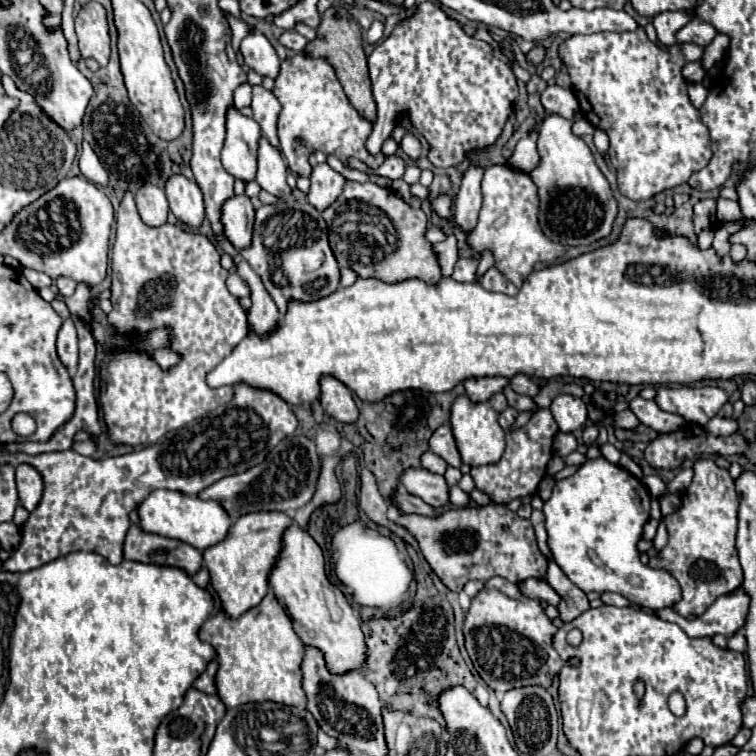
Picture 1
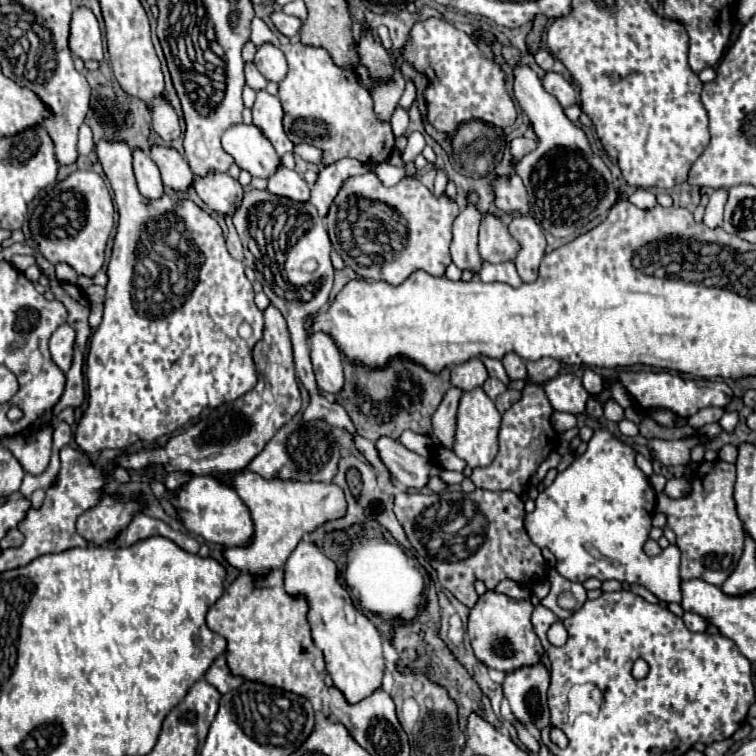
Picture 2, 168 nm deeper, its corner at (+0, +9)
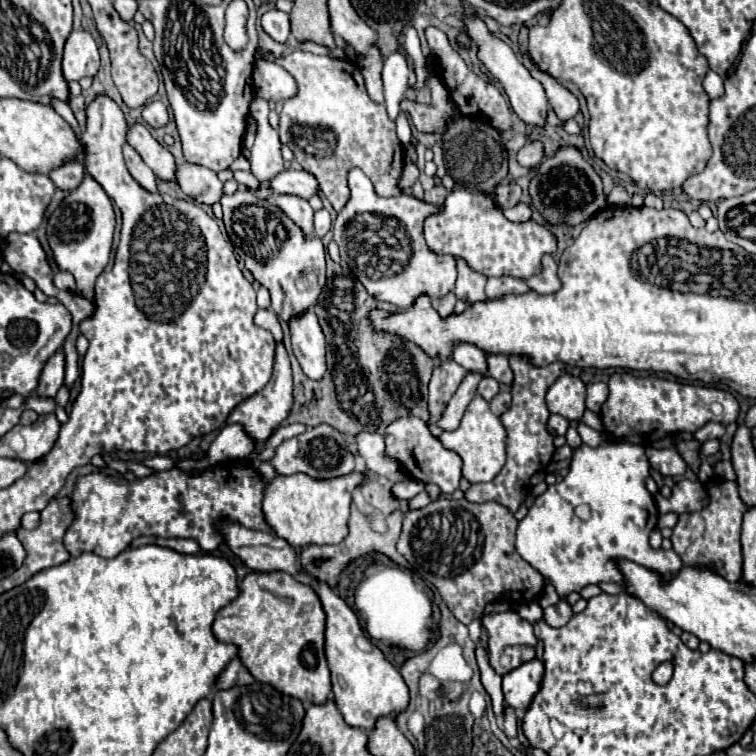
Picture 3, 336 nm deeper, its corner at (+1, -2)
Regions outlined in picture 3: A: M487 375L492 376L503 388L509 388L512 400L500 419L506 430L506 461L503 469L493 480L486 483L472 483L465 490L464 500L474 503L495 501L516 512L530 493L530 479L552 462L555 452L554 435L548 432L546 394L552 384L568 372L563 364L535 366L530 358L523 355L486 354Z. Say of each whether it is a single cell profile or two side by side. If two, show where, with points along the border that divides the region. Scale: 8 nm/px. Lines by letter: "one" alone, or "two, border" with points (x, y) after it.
A: two, border (508, 355), (508, 364), (512, 371), (512, 381), (509, 388)

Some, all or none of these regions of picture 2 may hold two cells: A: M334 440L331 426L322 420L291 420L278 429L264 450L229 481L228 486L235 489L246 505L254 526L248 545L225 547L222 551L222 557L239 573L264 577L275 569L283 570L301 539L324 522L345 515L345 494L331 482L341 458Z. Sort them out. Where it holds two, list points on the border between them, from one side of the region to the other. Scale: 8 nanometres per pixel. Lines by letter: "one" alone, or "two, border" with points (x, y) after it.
A: two, border (239, 472), (255, 472), (267, 479), (330, 482)

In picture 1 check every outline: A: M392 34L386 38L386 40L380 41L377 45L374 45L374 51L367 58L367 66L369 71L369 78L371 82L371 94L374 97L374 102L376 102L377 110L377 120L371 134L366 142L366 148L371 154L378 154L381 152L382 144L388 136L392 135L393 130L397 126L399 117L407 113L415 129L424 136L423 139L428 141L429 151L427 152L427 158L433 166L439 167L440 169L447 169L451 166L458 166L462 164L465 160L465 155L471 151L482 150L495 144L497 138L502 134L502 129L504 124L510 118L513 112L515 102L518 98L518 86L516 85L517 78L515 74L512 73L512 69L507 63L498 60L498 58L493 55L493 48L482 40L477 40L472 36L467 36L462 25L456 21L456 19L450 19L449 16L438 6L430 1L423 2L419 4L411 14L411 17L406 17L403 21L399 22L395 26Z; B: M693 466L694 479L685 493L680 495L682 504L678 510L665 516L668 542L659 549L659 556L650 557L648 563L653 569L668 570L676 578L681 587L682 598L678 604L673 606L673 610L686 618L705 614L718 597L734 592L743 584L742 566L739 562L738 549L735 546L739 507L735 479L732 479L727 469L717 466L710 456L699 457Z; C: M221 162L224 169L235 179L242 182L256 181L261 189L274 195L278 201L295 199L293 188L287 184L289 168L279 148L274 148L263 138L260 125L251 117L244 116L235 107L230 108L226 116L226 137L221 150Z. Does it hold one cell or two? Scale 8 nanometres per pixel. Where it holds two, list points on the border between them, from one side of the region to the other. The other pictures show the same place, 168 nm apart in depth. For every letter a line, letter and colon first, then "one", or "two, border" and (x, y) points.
A: one
B: one
C: two, border (262, 137), (257, 149), (255, 180)

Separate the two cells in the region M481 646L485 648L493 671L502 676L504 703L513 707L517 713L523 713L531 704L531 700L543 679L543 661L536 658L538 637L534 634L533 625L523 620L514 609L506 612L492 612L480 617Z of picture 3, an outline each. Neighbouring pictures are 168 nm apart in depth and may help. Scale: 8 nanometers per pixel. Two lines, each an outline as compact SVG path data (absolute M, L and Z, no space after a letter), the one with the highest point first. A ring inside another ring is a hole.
M514 609L506 612L492 612L480 617L481 622L481 646L485 648L489 657L489 663L493 671L502 676L515 670L524 662L536 658L536 646L538 637L534 634L533 625L528 620L523 620Z
M533 658L504 674L502 677L504 703L513 707L517 713L523 713L541 686L543 672L543 661Z

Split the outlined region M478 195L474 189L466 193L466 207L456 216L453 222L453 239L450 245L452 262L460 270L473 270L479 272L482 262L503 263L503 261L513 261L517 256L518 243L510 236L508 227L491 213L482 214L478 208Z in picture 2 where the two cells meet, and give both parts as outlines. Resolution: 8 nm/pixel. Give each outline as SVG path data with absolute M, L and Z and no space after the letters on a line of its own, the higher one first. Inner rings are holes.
M474 189L466 193L468 203L453 222L453 239L449 248L452 262L458 269L471 269L475 273L479 272L483 262L478 251L479 227L483 219L478 200Z
M491 213L483 214L479 227L480 258L489 263L513 261L518 249L518 243L510 236L507 225Z

